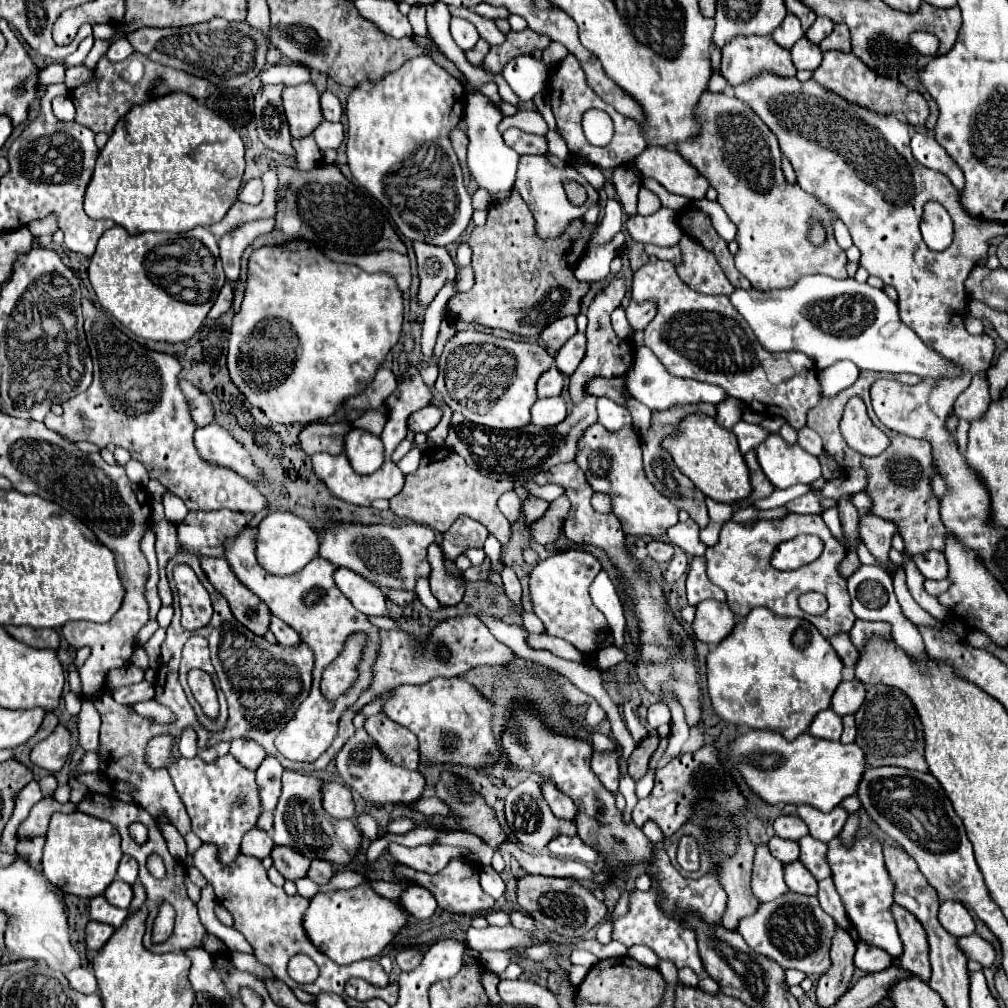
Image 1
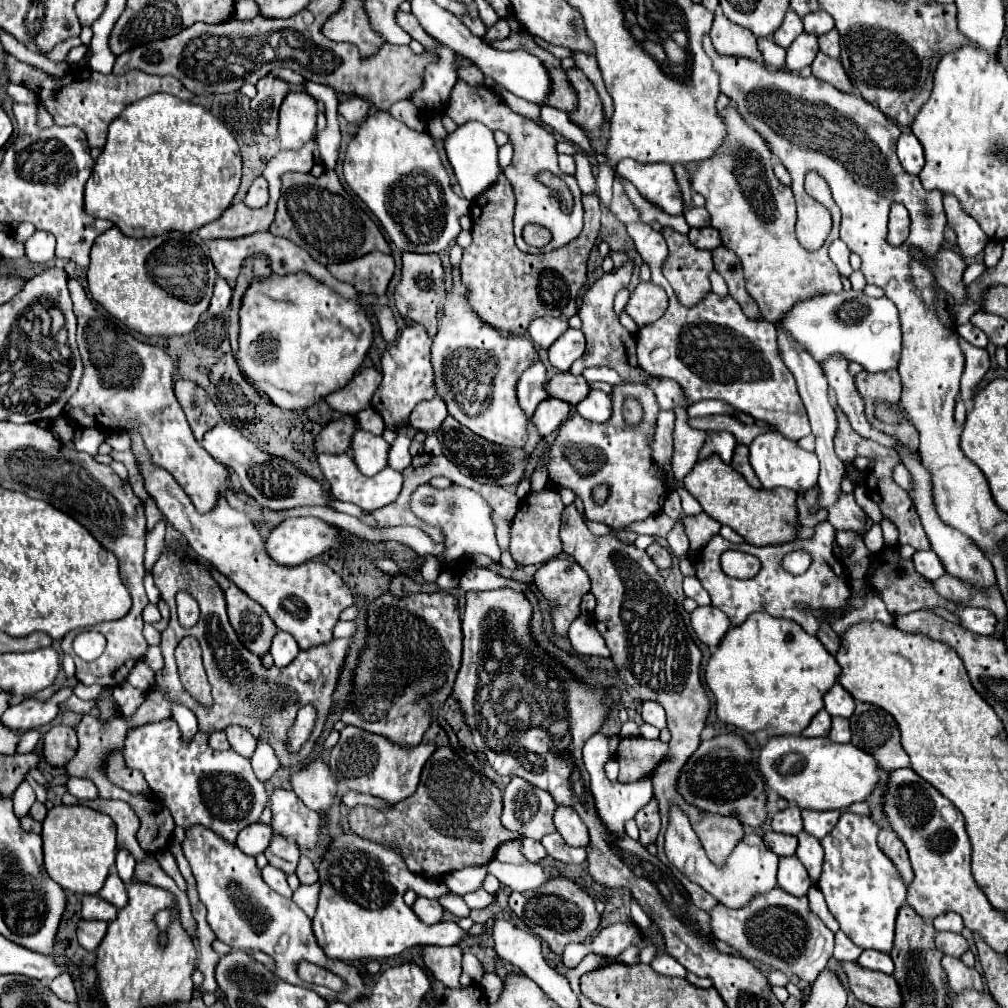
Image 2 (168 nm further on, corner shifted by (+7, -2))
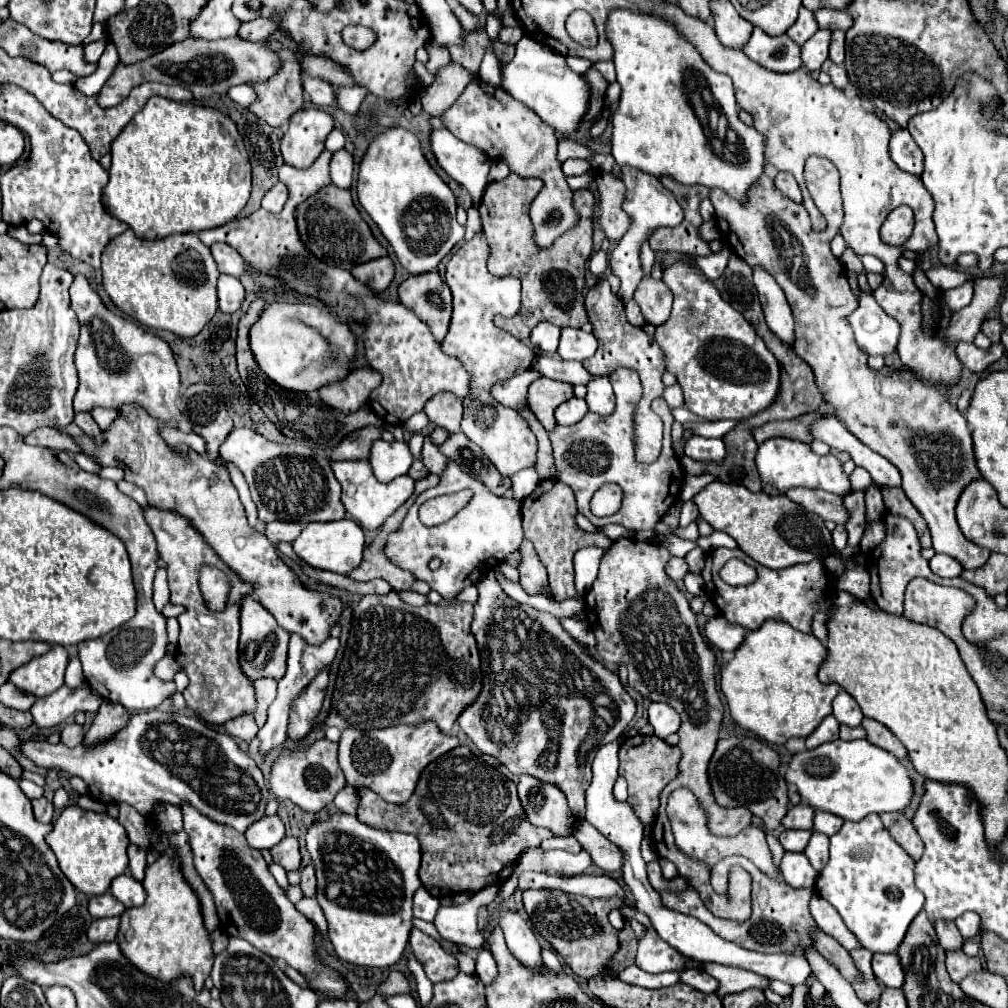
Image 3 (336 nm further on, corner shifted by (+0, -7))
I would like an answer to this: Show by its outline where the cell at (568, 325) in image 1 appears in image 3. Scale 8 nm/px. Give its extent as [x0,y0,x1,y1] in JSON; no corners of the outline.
[529,323,559,353]

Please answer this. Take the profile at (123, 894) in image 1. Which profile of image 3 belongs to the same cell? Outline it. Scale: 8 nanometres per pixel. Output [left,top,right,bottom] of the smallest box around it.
[111,873,145,909]

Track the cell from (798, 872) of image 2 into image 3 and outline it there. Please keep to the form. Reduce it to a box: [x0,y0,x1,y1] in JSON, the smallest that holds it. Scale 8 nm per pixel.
[781,851,817,887]

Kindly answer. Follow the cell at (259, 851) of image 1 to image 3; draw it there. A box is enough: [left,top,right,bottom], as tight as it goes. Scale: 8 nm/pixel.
[245,815,285,849]

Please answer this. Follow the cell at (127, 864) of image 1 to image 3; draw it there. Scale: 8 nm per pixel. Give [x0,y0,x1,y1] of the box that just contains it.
[127,845,147,881]

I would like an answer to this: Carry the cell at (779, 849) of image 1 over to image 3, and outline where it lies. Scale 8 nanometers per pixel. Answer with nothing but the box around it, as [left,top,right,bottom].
[779,829,813,851]

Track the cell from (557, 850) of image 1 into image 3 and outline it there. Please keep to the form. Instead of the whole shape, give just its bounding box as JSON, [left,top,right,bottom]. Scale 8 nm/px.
[539,835,581,853]

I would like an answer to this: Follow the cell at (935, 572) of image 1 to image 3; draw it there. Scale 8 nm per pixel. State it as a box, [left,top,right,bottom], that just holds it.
[929,555,963,577]

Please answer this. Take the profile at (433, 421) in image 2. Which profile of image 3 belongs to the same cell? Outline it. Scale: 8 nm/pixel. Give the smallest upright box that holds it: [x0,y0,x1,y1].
[425,393,463,433]

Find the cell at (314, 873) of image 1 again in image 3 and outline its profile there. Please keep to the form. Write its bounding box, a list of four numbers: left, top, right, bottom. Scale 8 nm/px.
[301,865,315,897]

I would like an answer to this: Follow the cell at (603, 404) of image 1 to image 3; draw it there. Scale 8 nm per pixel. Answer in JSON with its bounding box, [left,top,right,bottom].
[585,375,615,415]

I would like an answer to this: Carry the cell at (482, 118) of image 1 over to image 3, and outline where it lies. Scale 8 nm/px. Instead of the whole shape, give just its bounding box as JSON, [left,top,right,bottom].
[429,129,491,205]

